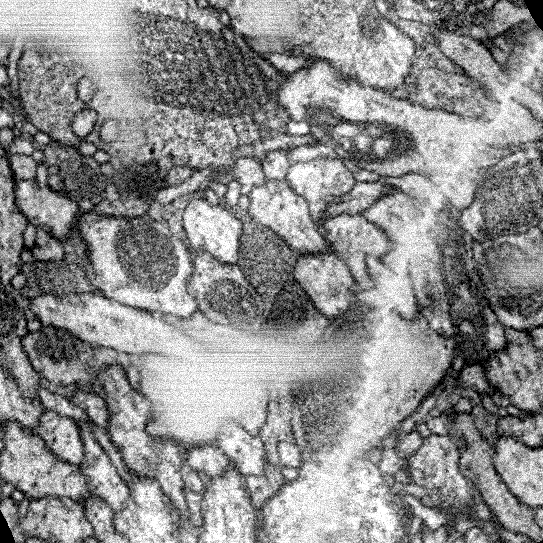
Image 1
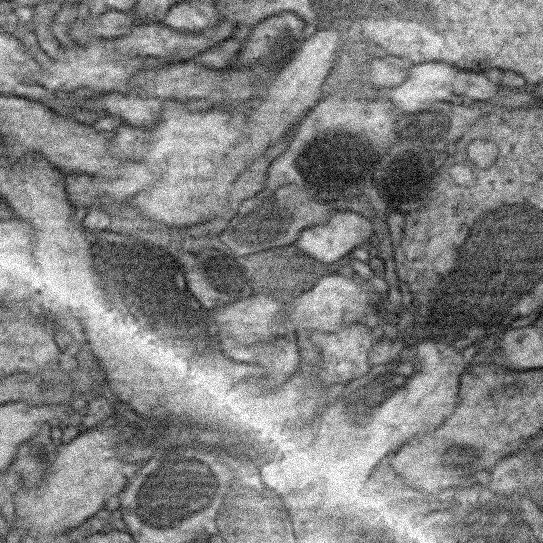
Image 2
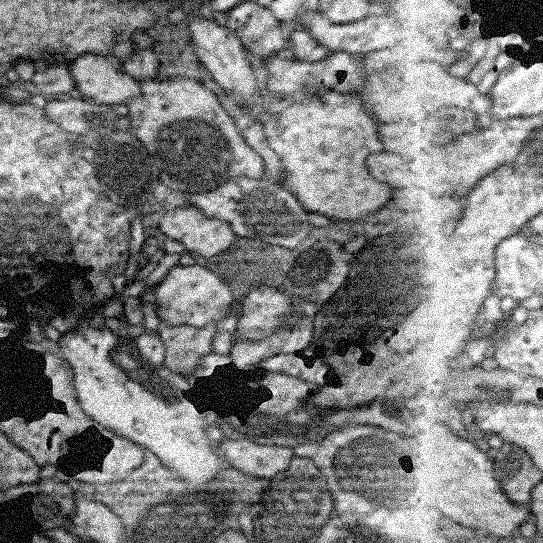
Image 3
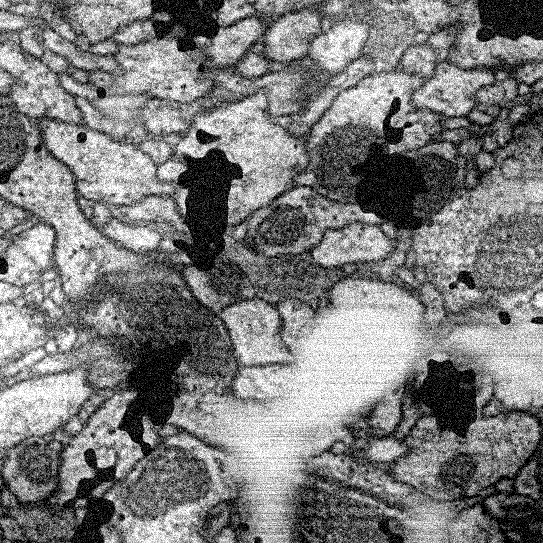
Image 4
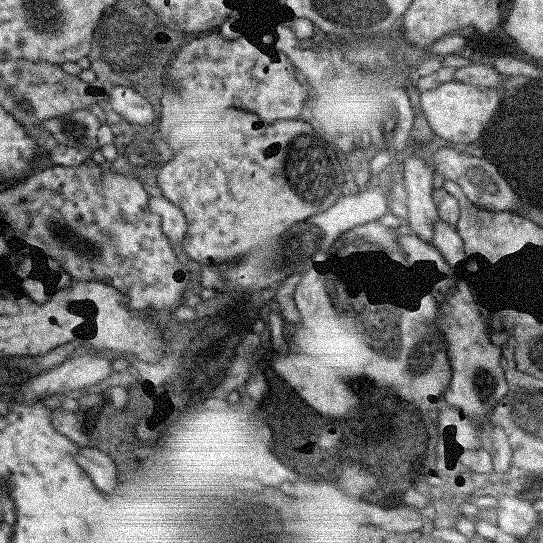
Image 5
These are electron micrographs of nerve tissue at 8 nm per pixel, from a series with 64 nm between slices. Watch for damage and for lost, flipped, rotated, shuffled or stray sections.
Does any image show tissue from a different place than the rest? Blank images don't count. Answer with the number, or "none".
5

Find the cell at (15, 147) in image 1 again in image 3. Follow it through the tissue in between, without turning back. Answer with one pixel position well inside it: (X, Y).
(57, 80)

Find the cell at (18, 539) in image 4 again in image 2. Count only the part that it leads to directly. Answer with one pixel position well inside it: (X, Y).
(5, 486)

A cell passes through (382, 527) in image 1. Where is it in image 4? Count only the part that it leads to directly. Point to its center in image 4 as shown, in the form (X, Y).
(25, 262)

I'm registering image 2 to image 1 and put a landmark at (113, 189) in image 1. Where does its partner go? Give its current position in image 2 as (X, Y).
(405, 157)

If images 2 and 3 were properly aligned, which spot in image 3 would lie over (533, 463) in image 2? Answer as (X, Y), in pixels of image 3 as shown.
(0, 456)

